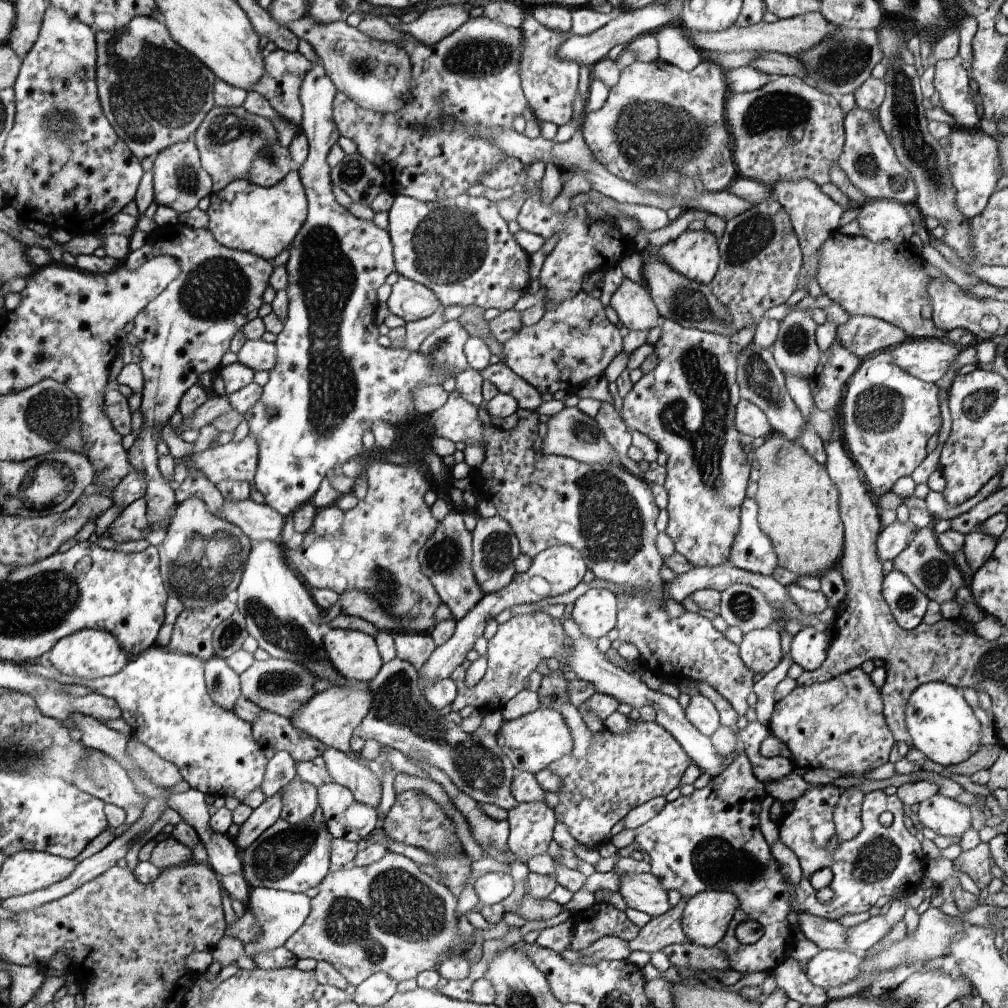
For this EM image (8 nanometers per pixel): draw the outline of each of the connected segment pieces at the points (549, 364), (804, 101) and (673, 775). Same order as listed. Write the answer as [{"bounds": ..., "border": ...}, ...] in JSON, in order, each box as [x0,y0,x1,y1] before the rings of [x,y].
[{"bounds":[500,290,622,394],"border":[[[581,290],[574,298],[570,298],[570,300],[566,300],[566,302],[562,302],[560,306],[554,306],[554,308],[548,308],[545,310],[544,316],[542,320],[539,320],[536,324],[532,326],[523,326],[518,330],[518,332],[507,340],[503,344],[503,350],[500,355],[502,363],[506,364],[508,368],[511,368],[520,378],[528,381],[528,384],[531,384],[540,392],[540,394],[554,394],[554,392],[560,392],[560,390],[578,390],[582,384],[586,384],[590,378],[596,378],[596,376],[600,376],[604,370],[606,370],[606,366],[612,362],[612,358],[617,354],[622,352],[622,336],[620,336],[620,332],[618,332],[618,328],[616,326],[612,326],[612,323],[615,321],[613,317],[606,318],[606,314],[604,314],[604,306],[602,306],[602,302],[600,299],[594,298],[592,295],[586,294],[583,290]]]},{"bounds":[728,76,845,187],"border":[[[797,76],[772,78],[758,90],[736,93],[728,98],[728,128],[732,128],[732,138],[736,144],[736,164],[740,174],[757,180],[767,187],[780,180],[812,180],[820,187],[826,187],[830,180],[830,170],[839,164],[845,142],[844,117],[839,100],[818,90],[812,84]]]},{"bounds":[547,720,690,849],"border":[[[640,720],[632,722],[631,729],[624,734],[614,734],[606,729],[592,733],[590,748],[584,758],[575,758],[570,751],[570,754],[562,756],[560,760],[547,766],[548,770],[552,770],[562,778],[562,788],[557,793],[560,802],[555,808],[556,820],[562,822],[570,832],[570,836],[587,849],[600,849],[608,842],[606,836],[610,828],[618,820],[622,820],[626,812],[634,810],[650,798],[665,797],[672,792],[680,784],[680,778],[684,776],[688,766],[690,766],[690,758],[683,745],[656,720],[649,723]]]}]

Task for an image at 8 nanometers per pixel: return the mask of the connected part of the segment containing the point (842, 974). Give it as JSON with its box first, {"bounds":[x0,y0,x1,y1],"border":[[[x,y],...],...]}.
{"bounds":[805,949,863,989],"border":[[[821,949],[808,964],[805,974],[814,986],[828,989],[858,978],[863,956],[848,950]]]}

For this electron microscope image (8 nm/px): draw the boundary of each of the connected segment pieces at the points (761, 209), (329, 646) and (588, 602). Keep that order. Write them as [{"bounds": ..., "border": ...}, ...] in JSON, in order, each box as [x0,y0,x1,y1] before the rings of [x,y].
[{"bounds":[709,198,803,331],"border":[[[769,198],[729,220],[719,244],[719,270],[709,286],[730,310],[737,331],[756,325],[765,310],[784,304],[796,291],[803,254],[789,214],[775,199]]]},{"bounds":[322,628,382,681],"border":[[[329,628],[322,636],[328,660],[349,681],[370,681],[382,668],[376,640],[370,634],[342,628]]]},{"bounds":[571,588,619,639],"border":[[[593,588],[586,594],[577,598],[574,602],[571,618],[578,624],[584,637],[594,639],[606,636],[610,630],[614,629],[618,622],[619,600],[615,593],[605,588]]]}]

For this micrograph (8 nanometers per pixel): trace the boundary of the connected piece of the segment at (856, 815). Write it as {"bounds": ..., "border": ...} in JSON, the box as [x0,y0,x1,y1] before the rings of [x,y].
{"bounds":[833,787,864,840],"border":[[[860,787],[841,789],[833,812],[835,832],[840,840],[852,840],[860,834],[863,826],[861,807],[864,796]]]}

